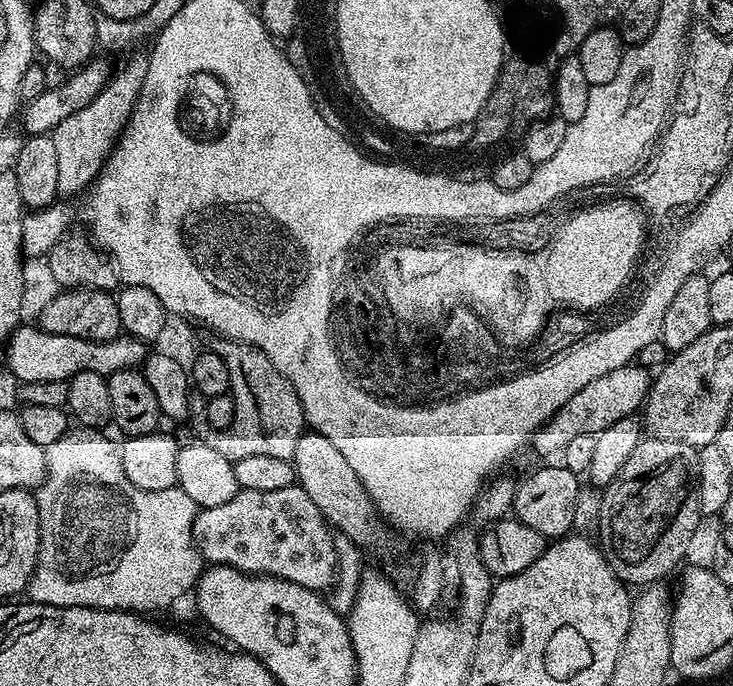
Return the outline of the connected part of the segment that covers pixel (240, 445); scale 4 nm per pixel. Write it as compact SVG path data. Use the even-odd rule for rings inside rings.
M216 338L210 348L224 359L226 370L230 370L228 386L234 402L234 422L223 430L205 427L203 443L214 446L218 454L233 462L254 454L291 460L294 446L298 446L298 438L306 428L304 411L294 386L290 386L263 350L253 344Z

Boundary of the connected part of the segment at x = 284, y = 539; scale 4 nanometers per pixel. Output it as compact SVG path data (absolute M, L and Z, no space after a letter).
M297 483L286 486L286 490L238 491L234 498L230 498L230 502L222 502L222 506L199 509L192 527L196 549L209 565L225 564L240 572L251 572L254 576L282 578L319 593L331 589L338 579L333 535L333 529L318 506L314 506L310 494L306 494L306 490L302 490Z

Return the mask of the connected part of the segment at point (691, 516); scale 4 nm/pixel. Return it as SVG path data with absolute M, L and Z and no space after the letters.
M670 438L641 439L640 444L634 446L634 454L630 454L622 470L618 470L618 478L614 478L603 493L598 547L619 580L629 586L655 584L685 563L684 555L696 536L696 527L702 523L698 506L697 449L686 446L686 442L670 442Z

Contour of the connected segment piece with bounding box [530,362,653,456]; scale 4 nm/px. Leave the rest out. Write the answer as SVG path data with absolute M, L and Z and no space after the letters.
M635 362L626 366L618 366L618 370L610 370L610 374L589 382L562 410L558 410L541 428L536 429L531 437L530 445L540 456L552 456L563 453L564 447L570 443L570 438L578 438L578 434L590 434L606 430L606 426L614 426L618 418L636 416L643 409L648 398L648 390L652 387L653 377L649 369Z

